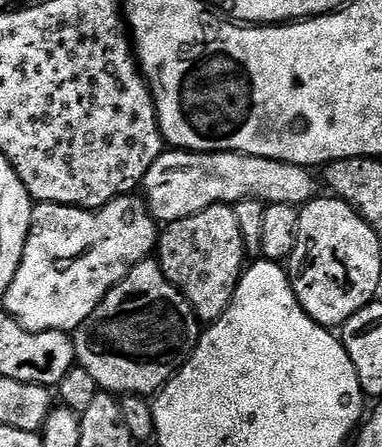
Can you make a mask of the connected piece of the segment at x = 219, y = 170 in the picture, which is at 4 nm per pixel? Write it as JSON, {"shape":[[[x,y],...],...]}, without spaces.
{"shape":[[[170,148],[159,156],[152,168],[148,168],[141,189],[146,190],[144,201],[154,221],[169,224],[196,216],[196,212],[204,212],[204,208],[249,198],[267,204],[288,204],[301,208],[320,194],[319,179],[315,175],[314,179],[310,174],[313,173],[307,167],[260,156],[232,152],[195,154],[193,150]]]}

